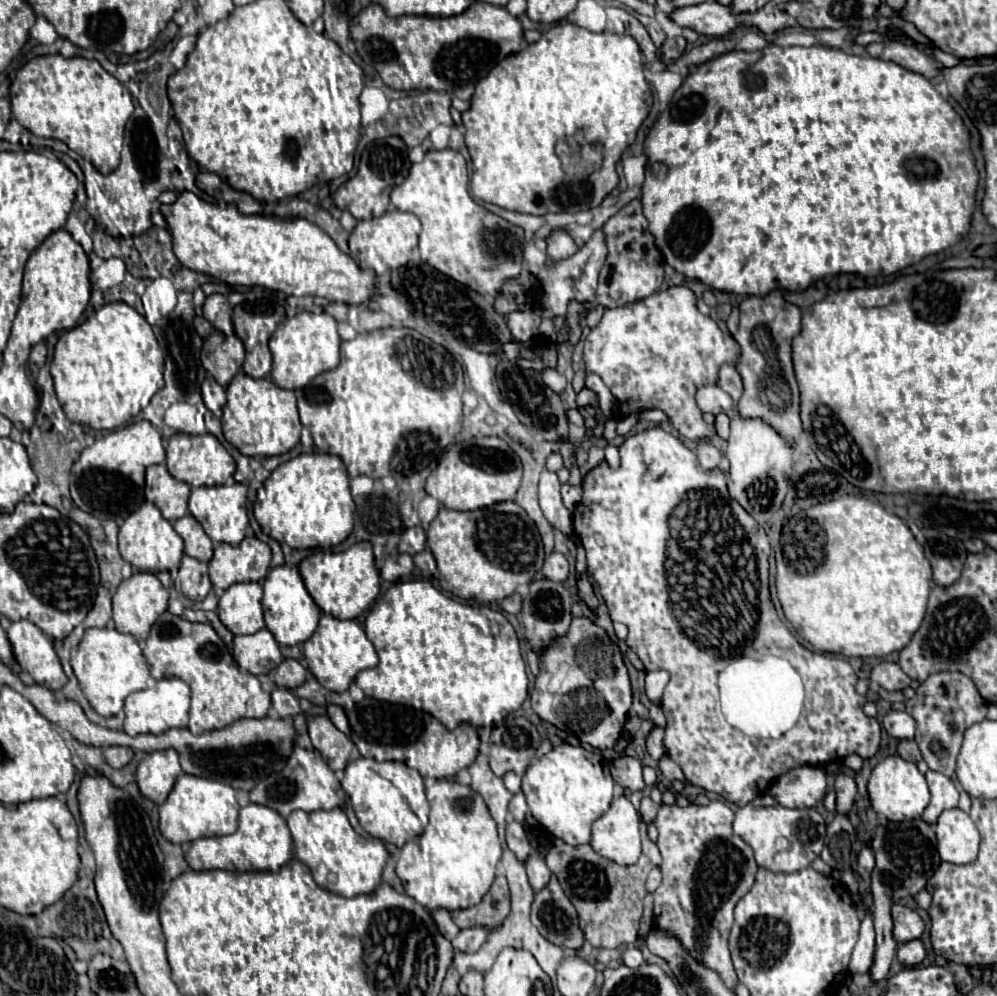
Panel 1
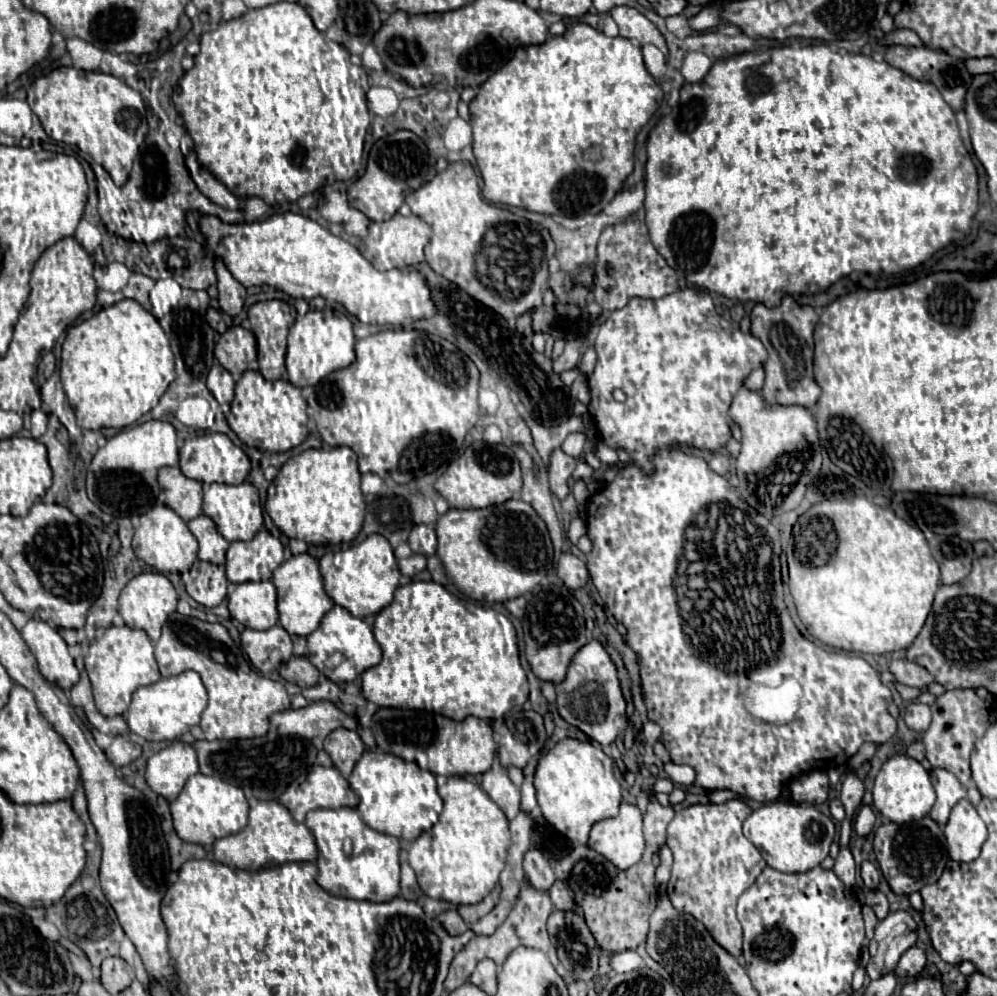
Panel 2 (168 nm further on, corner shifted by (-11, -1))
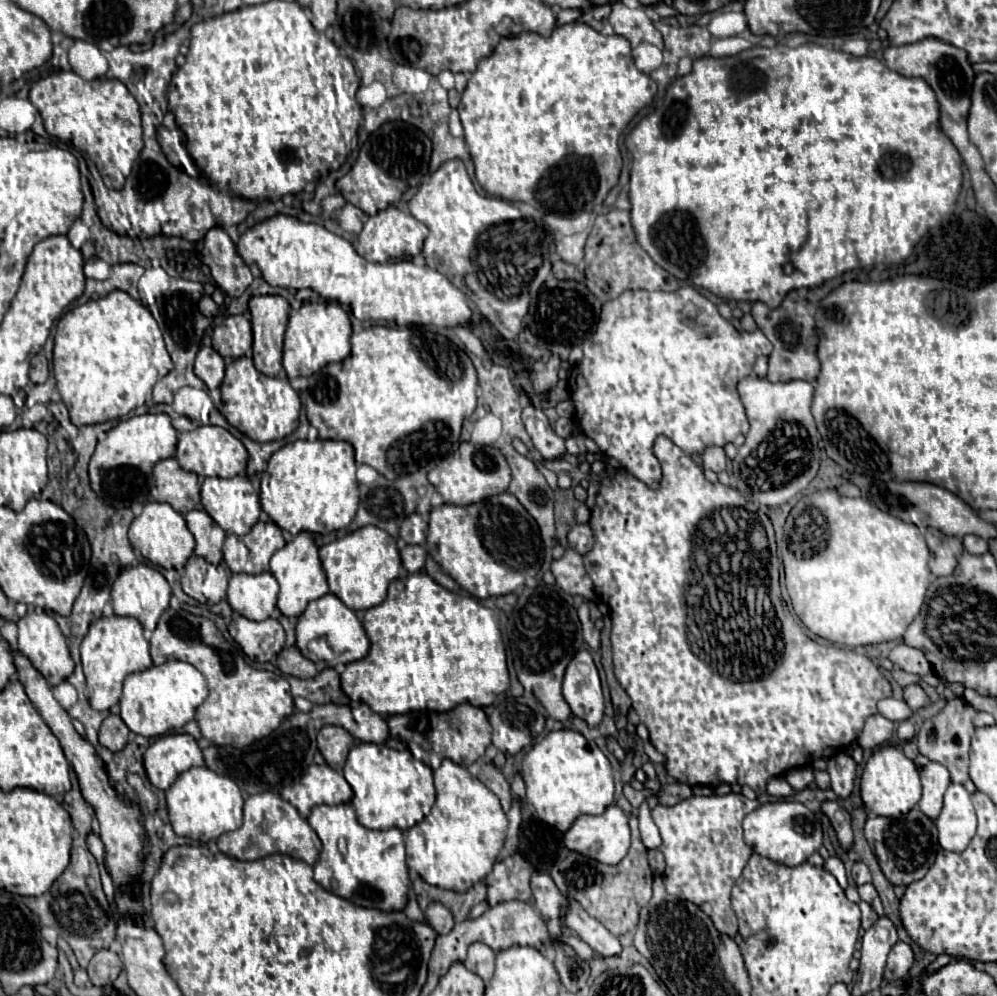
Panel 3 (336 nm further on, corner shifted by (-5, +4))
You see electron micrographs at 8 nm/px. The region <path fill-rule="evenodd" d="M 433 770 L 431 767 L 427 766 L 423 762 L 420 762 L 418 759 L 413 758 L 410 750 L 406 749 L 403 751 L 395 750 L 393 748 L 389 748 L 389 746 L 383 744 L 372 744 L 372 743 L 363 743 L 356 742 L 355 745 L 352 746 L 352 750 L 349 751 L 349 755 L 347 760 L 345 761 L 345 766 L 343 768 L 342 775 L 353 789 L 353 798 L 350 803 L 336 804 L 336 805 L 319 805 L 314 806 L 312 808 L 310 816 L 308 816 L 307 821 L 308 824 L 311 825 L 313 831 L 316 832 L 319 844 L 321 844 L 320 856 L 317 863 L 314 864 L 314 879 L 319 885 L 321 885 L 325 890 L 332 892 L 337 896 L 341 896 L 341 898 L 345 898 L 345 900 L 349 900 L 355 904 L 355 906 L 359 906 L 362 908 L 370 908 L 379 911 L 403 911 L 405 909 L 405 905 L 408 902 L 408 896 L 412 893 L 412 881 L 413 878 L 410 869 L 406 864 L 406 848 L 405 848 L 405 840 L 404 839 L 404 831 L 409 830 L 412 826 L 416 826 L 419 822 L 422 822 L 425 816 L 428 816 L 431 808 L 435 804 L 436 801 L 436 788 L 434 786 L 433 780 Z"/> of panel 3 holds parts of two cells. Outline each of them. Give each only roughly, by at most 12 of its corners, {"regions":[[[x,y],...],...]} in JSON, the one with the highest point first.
{"regions":[[[356,742],[342,775],[370,830],[407,831],[436,801],[410,750]],[[351,803],[306,818],[314,879],[362,908],[403,911],[404,831],[370,830]]]}

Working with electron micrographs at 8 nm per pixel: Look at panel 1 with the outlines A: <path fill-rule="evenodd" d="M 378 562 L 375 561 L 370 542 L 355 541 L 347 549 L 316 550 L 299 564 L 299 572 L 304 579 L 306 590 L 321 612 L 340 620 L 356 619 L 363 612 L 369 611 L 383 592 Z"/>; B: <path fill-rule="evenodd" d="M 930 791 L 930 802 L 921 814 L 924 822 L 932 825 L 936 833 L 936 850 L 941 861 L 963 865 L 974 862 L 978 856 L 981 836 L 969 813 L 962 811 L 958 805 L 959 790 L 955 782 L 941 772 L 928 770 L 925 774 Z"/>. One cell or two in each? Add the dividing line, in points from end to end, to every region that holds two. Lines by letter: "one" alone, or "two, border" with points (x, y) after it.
A: one
B: two, border (956, 807), (944, 809), (936, 818), (934, 827)

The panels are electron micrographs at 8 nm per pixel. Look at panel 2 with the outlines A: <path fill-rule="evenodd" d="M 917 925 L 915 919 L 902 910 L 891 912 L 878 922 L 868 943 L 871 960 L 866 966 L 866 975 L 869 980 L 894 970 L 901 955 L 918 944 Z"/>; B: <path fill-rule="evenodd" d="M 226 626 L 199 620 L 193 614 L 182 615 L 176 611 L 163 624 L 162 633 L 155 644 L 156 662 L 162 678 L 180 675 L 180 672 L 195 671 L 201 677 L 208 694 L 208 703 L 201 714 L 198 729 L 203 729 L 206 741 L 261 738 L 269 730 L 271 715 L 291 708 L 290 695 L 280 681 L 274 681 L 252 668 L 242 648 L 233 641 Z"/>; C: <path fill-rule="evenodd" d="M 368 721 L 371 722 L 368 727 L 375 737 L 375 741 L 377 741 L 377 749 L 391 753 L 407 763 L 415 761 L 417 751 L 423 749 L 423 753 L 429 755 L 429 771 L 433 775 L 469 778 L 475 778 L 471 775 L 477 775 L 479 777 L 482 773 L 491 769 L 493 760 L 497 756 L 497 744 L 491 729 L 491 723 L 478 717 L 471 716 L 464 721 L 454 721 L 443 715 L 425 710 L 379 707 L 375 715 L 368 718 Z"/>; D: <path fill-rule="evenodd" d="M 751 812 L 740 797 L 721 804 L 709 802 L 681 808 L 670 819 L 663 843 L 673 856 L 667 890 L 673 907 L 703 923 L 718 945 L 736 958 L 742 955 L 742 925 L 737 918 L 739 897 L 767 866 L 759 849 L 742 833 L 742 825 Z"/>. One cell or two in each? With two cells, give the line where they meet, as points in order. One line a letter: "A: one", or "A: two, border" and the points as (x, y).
A: one
B: one
C: one
D: one

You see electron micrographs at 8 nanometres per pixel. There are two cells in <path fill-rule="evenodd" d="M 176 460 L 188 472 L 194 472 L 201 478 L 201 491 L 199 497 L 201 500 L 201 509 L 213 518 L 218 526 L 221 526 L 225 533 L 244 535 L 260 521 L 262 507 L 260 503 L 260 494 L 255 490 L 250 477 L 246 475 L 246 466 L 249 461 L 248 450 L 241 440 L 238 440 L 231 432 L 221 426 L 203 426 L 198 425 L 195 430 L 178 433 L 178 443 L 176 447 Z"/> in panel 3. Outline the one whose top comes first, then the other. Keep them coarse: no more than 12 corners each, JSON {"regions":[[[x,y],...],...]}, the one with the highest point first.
{"regions":[[[199,424],[178,433],[176,460],[200,478],[246,475],[244,443]],[[248,475],[201,478],[201,509],[225,533],[260,521]]]}

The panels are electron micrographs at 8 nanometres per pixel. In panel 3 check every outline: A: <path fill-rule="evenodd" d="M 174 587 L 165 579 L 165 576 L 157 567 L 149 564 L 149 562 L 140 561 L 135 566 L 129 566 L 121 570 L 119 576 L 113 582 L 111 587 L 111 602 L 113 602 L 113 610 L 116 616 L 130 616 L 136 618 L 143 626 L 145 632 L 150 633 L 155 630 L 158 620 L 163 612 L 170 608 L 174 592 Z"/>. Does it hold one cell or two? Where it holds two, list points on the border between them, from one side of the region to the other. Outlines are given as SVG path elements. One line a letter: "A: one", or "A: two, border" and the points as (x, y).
A: one

